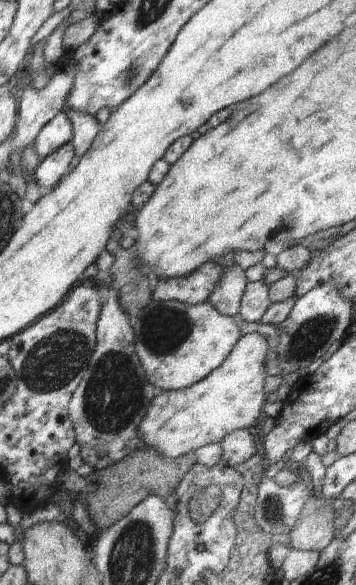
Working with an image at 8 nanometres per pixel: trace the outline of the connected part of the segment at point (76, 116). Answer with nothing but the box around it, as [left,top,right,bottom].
[62,107,102,156]

